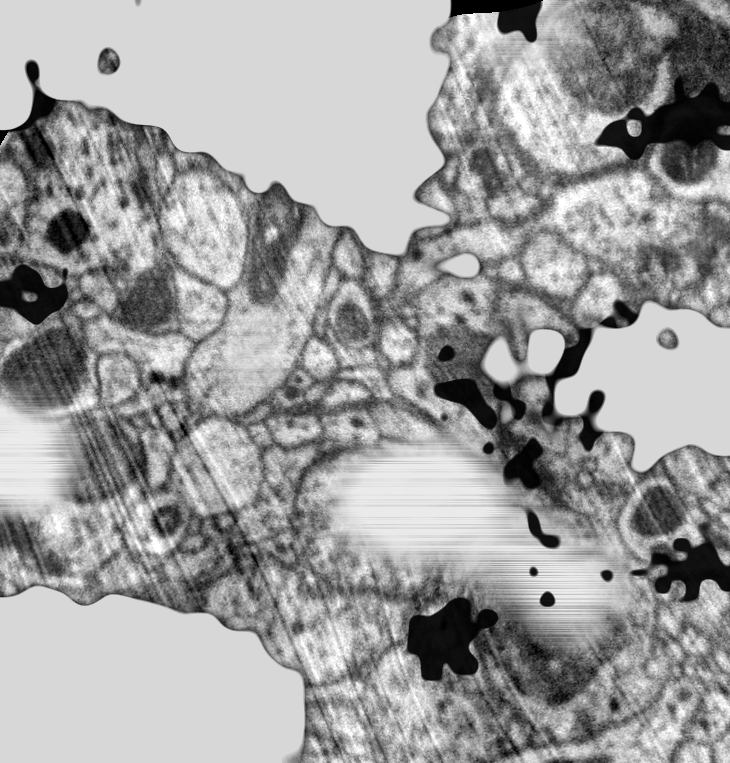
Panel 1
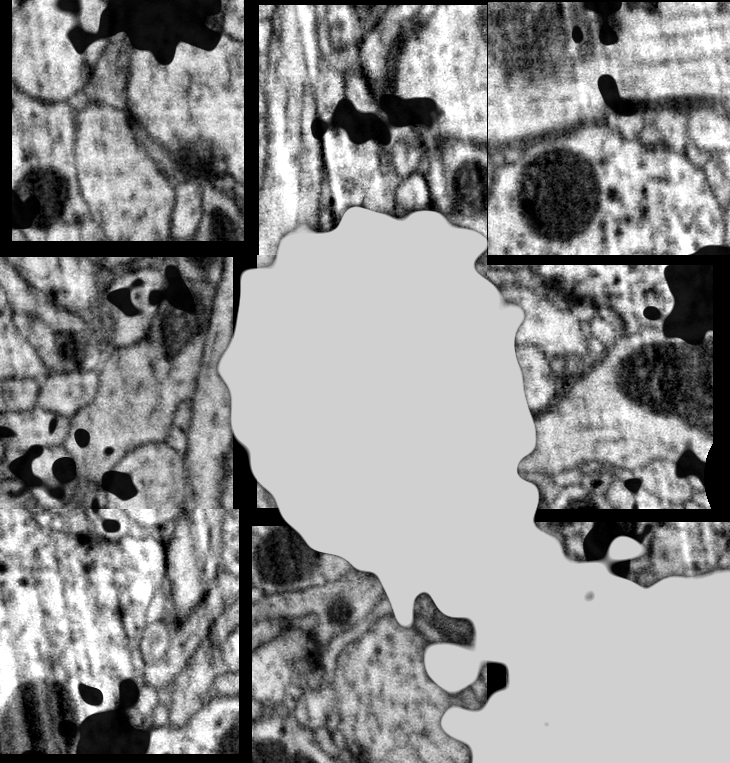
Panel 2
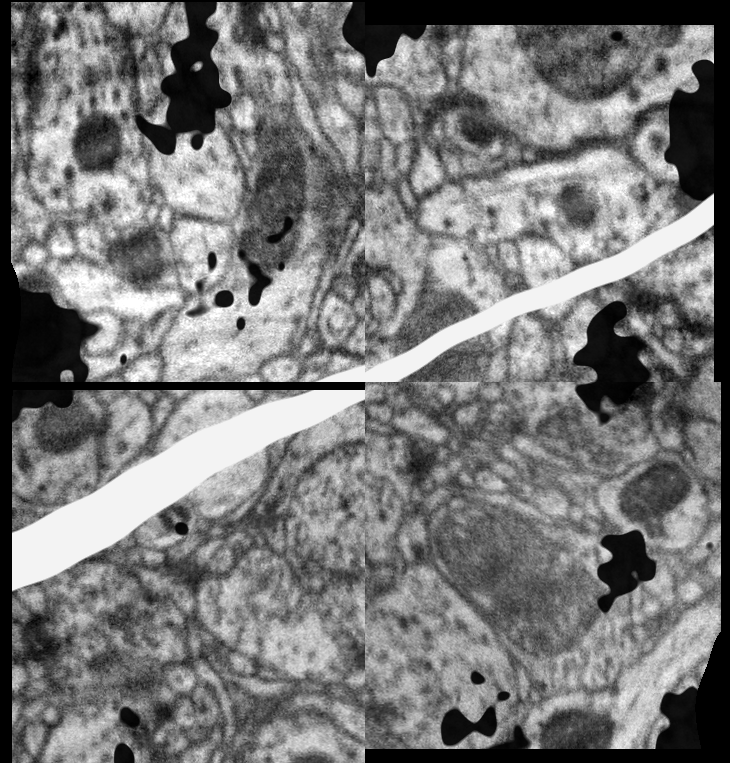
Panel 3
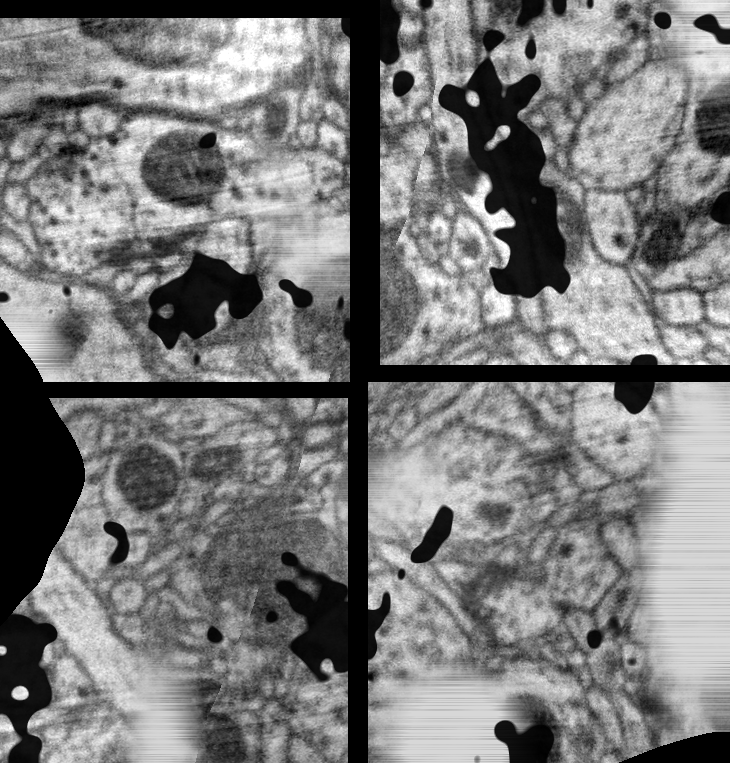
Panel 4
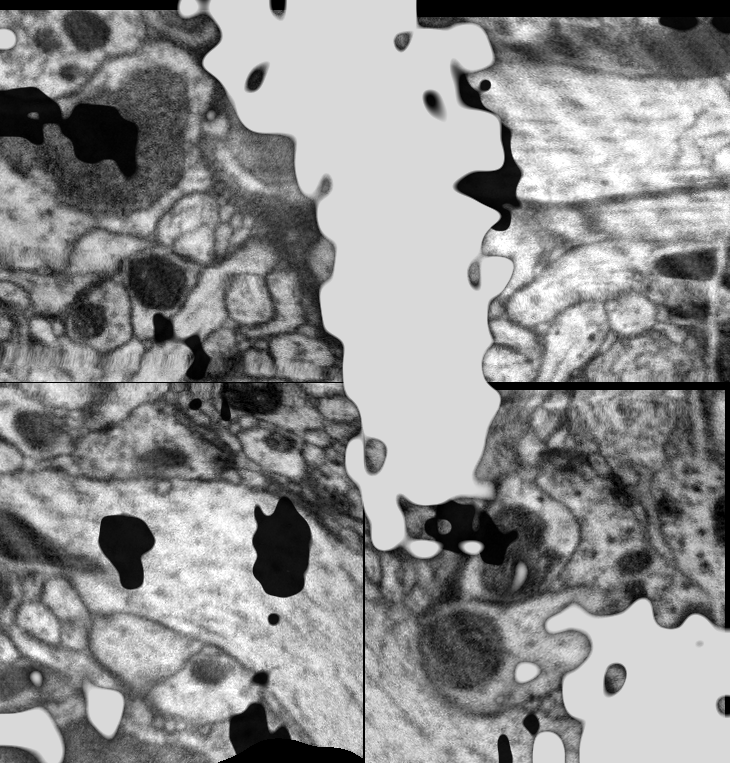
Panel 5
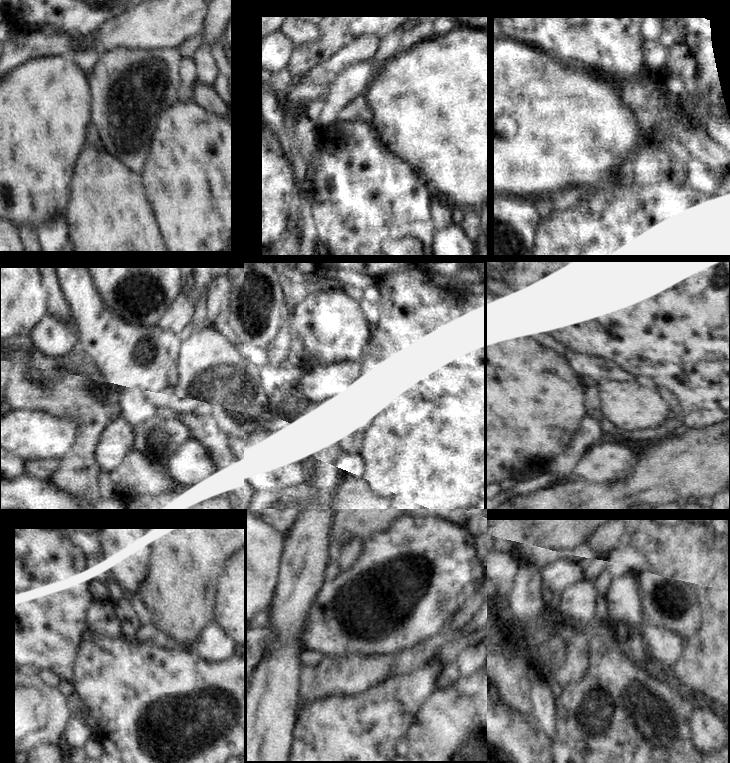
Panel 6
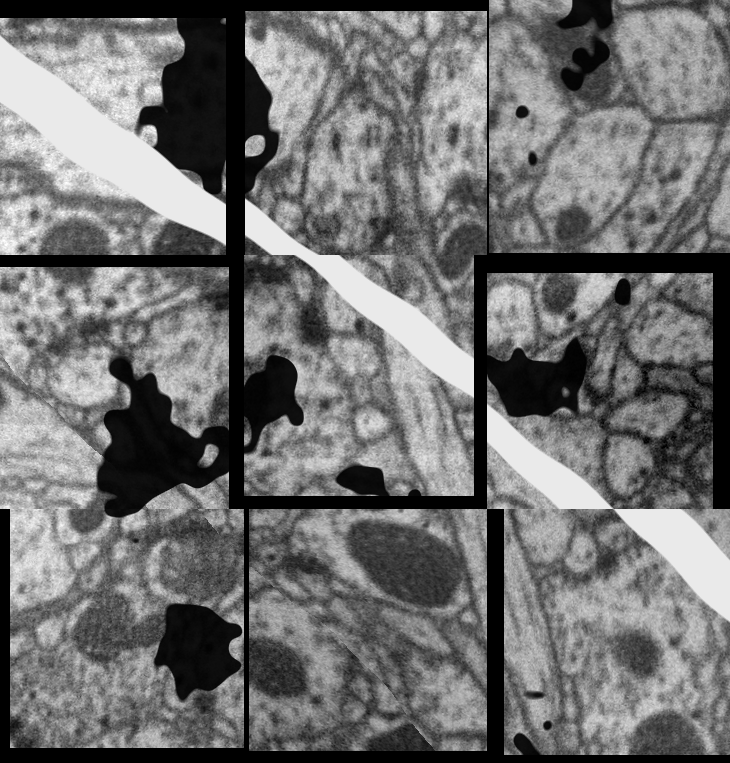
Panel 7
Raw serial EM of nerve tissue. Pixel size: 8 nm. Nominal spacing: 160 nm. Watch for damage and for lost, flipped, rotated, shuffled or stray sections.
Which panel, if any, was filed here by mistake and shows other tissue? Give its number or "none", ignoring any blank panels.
5

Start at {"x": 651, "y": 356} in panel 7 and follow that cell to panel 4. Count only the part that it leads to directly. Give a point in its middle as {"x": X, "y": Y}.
{"x": 717, "y": 260}

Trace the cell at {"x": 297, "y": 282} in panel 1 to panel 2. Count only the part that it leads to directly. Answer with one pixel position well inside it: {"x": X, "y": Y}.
{"x": 141, "y": 385}

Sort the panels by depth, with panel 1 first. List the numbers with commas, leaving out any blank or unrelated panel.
1, 3, 4, 2, 7, 6

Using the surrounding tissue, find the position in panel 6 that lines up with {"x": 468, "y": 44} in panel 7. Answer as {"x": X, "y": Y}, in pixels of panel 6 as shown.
{"x": 207, "y": 94}

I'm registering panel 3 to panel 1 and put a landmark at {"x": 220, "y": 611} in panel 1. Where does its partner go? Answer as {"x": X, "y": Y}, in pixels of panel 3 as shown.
{"x": 213, "y": 593}

